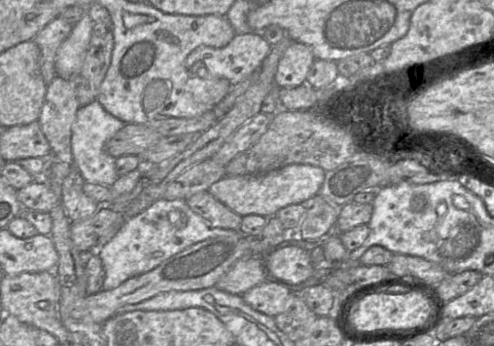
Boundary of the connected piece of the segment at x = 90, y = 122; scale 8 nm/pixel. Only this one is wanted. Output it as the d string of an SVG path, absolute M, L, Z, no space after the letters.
M97 101L77 110L71 129L71 151L76 169L85 182L111 187L119 177L116 172L116 158L105 151L105 143L114 136L125 123L108 113Z

